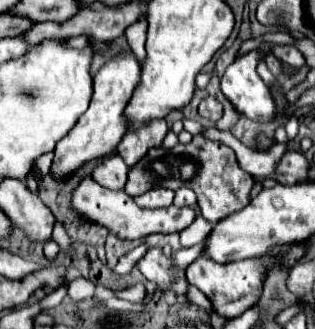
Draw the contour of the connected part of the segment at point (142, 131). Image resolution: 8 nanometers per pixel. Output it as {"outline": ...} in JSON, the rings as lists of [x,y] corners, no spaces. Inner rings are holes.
{"outline":[[[160,118],[160,120],[154,120],[154,122],[148,122],[146,126],[140,126],[136,130],[130,130],[122,142],[116,146],[116,152],[124,158],[124,162],[128,166],[134,166],[140,158],[144,158],[144,154],[154,148],[154,146],[160,146],[160,142],[164,140],[168,132],[168,126],[166,126],[166,120]]]}

